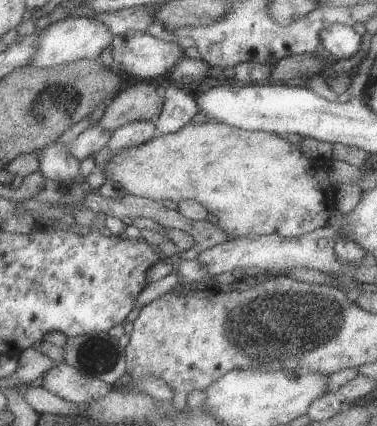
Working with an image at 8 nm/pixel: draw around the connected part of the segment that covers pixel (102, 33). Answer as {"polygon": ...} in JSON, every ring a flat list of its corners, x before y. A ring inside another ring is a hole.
{"polygon":[[77,16,59,20,44,27,38,34,36,40,36,54,32,56,30,64,40,68,60,66,61,64,70,64,79,60,96,60,102,50,111,44,113,36,104,24,96,22,89,16]]}

